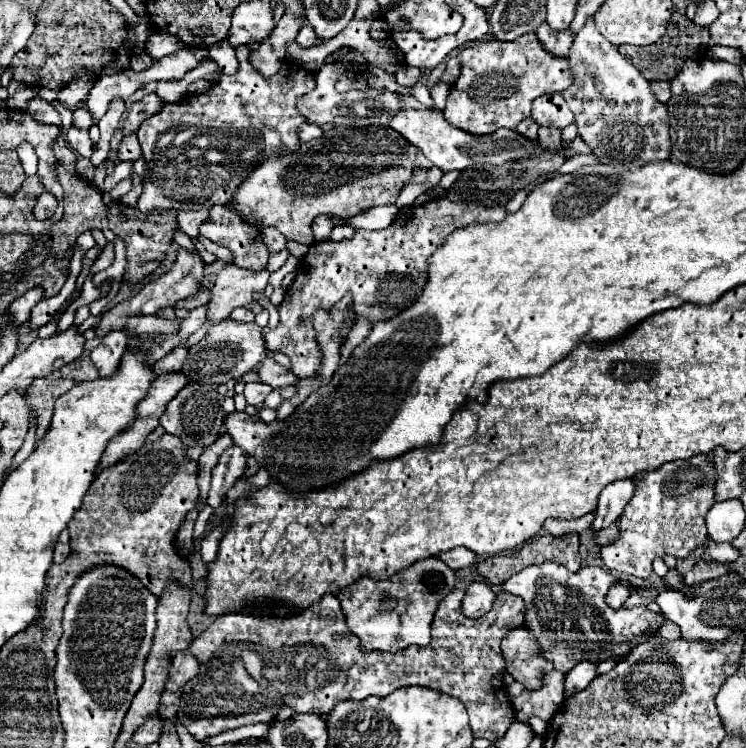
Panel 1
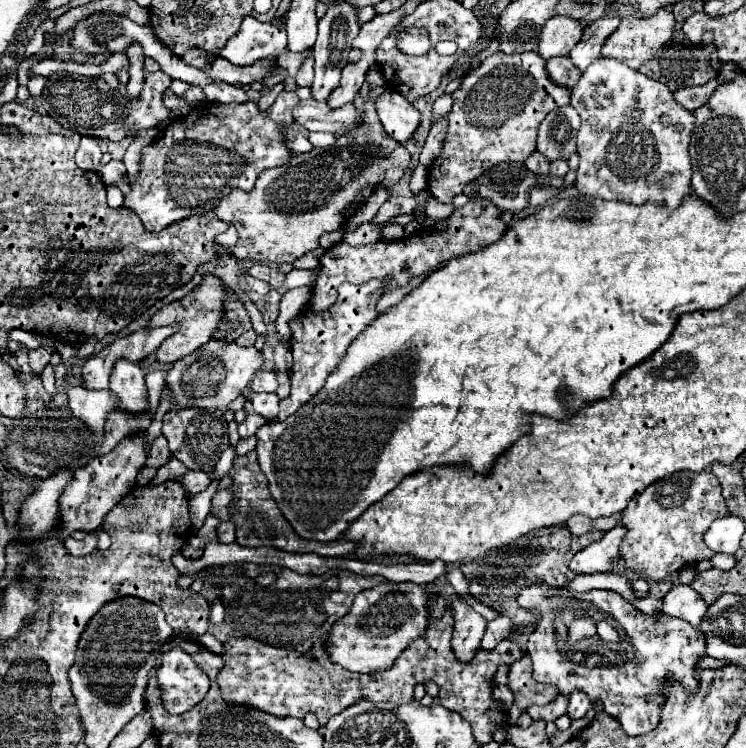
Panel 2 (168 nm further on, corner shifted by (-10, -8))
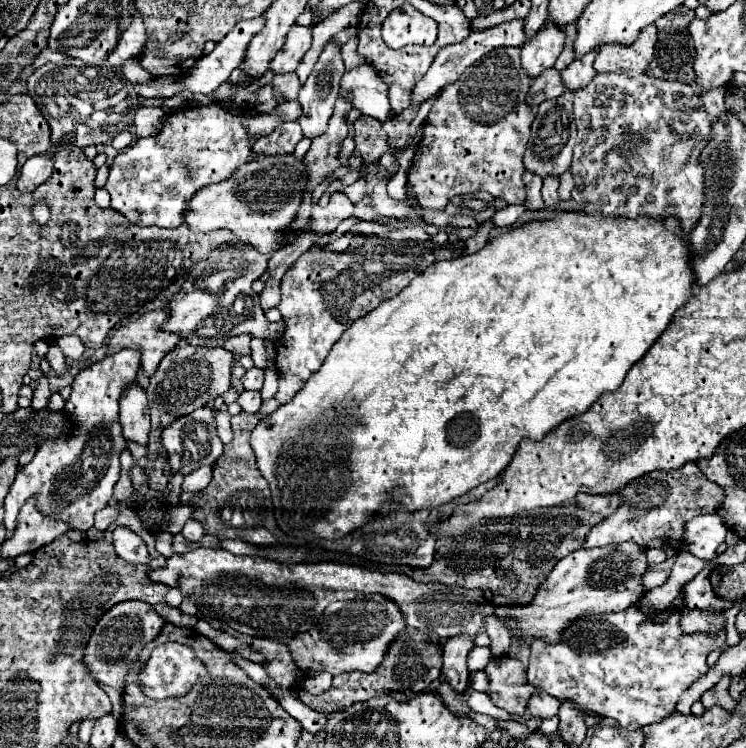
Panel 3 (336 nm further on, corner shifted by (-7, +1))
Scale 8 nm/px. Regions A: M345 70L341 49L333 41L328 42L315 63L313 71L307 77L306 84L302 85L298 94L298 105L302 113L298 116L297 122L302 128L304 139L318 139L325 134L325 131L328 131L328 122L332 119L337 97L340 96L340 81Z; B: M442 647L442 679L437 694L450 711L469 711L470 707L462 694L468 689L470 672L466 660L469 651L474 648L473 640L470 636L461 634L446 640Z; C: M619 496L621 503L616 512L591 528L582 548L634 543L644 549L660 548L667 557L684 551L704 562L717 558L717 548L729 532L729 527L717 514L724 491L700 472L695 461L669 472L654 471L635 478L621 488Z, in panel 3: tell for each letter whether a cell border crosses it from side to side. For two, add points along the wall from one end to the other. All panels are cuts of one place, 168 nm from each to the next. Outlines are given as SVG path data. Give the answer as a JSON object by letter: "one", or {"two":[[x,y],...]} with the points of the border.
{"A":"one","B":{"two":[[441,680],[443,679],[455,691],[462,693]]},"C":{"two":[[716,513],[705,513],[689,519],[684,524],[681,532],[679,550]]}}

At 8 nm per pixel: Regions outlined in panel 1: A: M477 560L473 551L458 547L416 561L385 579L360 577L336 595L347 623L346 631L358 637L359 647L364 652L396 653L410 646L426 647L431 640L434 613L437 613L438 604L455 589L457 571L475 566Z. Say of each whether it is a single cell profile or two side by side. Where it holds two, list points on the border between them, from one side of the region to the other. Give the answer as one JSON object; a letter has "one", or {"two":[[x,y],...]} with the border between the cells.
{"A":{"two":[[434,557],[437,557],[456,571]]}}

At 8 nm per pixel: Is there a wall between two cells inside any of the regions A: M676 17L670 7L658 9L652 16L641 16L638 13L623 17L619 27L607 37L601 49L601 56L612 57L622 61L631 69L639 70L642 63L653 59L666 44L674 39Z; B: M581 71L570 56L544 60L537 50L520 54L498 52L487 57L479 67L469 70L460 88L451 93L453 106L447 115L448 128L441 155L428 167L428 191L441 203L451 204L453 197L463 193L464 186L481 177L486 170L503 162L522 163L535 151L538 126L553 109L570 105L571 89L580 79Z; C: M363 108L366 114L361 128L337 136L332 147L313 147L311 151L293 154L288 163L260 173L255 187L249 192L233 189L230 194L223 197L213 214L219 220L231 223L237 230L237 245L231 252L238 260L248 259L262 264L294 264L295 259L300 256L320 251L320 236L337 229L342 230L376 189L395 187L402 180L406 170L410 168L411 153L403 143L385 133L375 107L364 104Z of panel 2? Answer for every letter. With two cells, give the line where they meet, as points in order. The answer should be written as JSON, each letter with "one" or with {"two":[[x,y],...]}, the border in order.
{"A":"one","B":{"two":[[545,60],[547,74],[559,84],[566,85],[570,90]]},"C":"one"}

